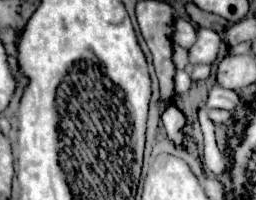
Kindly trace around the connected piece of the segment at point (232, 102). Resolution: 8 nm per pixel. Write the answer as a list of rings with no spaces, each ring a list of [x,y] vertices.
[[[214,85],[208,95],[208,107],[210,109],[228,109],[234,111],[240,105],[238,91],[234,89],[222,89],[220,85]]]

